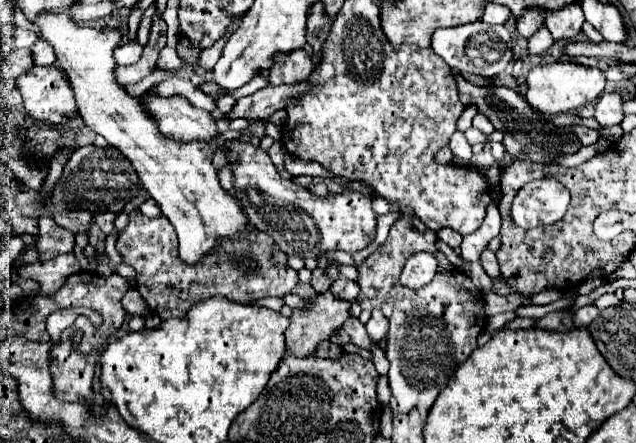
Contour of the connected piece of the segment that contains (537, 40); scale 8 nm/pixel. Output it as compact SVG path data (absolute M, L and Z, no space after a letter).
M546 28L538 30L530 40L528 40L528 54L542 54L554 44L554 38Z

